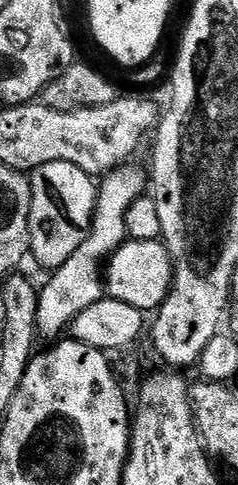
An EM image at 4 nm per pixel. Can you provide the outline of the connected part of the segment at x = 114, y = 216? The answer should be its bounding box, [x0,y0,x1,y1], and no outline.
[36,162,150,342]

